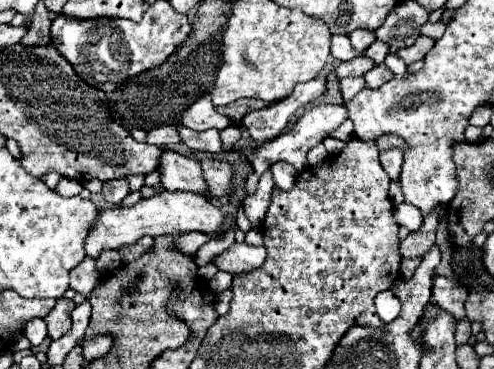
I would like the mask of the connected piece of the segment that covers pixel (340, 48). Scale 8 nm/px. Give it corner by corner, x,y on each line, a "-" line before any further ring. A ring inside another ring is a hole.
334,34
332,36
332,56
338,60
352,60
356,56
364,56
362,52
356,52
350,44
350,38
344,34

